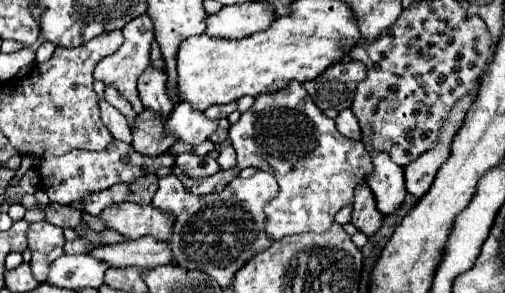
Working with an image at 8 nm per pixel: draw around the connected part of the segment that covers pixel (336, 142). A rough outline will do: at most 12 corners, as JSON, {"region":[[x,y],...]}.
{"region":[[299,81],[231,125],[275,175],[271,239],[325,233],[369,173]]}

